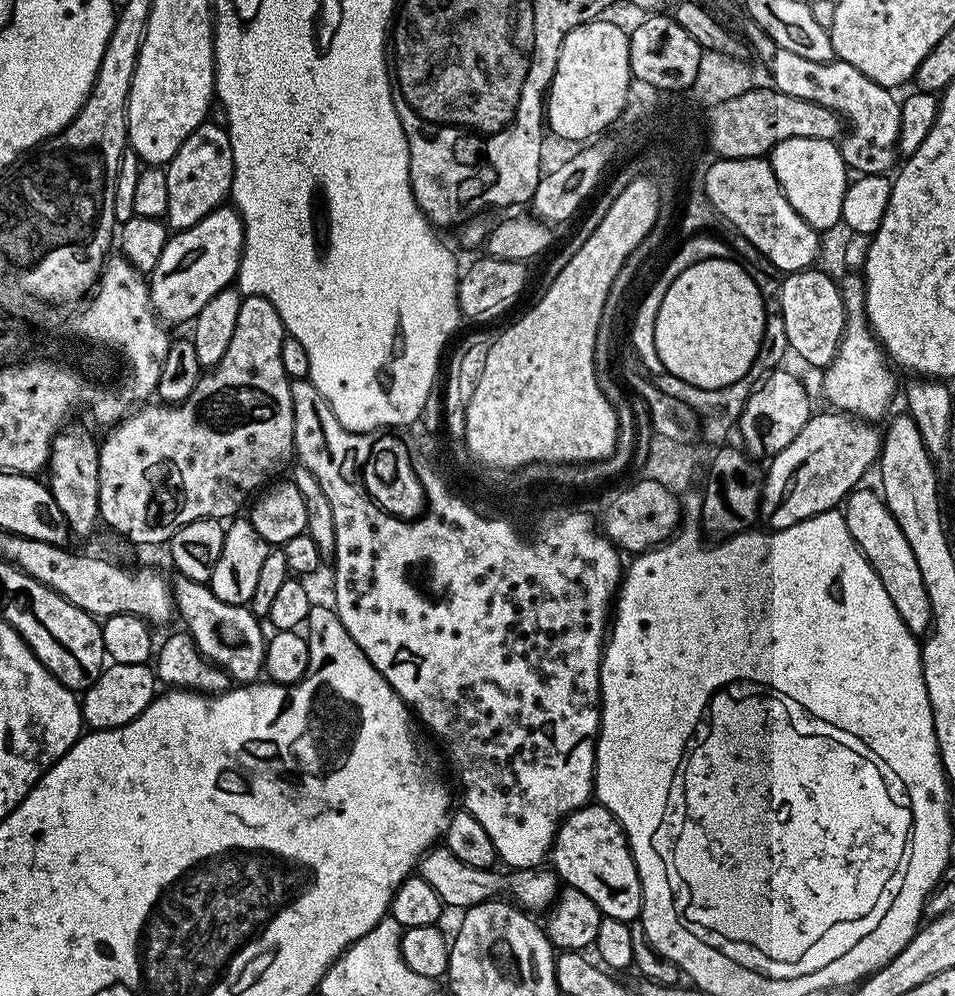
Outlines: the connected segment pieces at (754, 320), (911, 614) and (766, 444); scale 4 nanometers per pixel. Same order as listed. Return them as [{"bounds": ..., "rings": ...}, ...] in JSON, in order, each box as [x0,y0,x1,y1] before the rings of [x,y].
[{"bounds":[654,258,764,388],"rings":[[[711,258],[698,261],[683,270],[672,281],[670,290],[666,291],[666,298],[662,298],[662,304],[658,306],[657,321],[654,323],[654,343],[657,346],[658,358],[661,359],[664,372],[667,375],[677,376],[680,384],[693,384],[699,388],[725,388],[734,382],[742,380],[750,370],[751,364],[758,360],[760,355],[760,339],[764,336],[764,300],[760,297],[762,288],[753,280],[753,273],[746,270],[740,264],[735,264],[729,258]]]},{"bounds":[842,487,932,637],"rings":[[[864,487],[849,492],[842,505],[842,515],[850,530],[850,538],[854,538],[874,574],[882,578],[882,586],[886,586],[886,594],[890,594],[890,602],[894,602],[902,622],[906,622],[913,636],[923,637],[931,629],[932,611],[930,598],[926,594],[926,582],[922,582],[914,550],[910,550],[910,542],[906,542],[906,534],[902,534],[902,526],[898,526],[894,514],[890,514],[883,495]]]},{"bounds":[738,370,814,458],"rings":[[[772,370],[753,389],[738,419],[738,432],[740,428],[744,439],[743,451],[753,458],[771,458],[786,450],[786,446],[798,438],[798,430],[802,430],[814,414],[812,403],[813,397],[808,396],[800,376]]]}]

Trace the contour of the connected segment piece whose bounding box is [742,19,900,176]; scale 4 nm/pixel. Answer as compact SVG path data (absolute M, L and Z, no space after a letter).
M745 19L743 23L743 39L750 45L754 56L756 52L757 58L755 59L772 73L772 83L776 90L781 91L782 94L793 95L794 98L818 102L822 106L840 113L840 119L844 121L847 130L841 135L838 147L844 163L853 173L861 176L883 176L891 173L897 167L900 143L900 100L892 97L895 96L893 89L883 88L878 86L878 82L868 80L862 74L862 70L854 70L854 66L850 66L850 62L845 60L833 59L831 63L819 64L812 62L810 58L802 58L799 54L778 46L778 42L774 42L774 38L766 35L754 21Z

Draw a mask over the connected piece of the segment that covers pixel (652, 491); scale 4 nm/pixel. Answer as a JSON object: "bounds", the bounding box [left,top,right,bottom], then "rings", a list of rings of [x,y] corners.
{"bounds":[603,479,682,554],"rings":[[[638,479],[637,484],[624,488],[604,508],[603,535],[625,553],[639,554],[669,540],[682,523],[682,504],[677,493],[658,481]]]}

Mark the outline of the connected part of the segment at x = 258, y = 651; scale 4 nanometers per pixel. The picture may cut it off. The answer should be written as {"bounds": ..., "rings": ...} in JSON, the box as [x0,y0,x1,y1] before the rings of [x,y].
{"bounds":[172,575,266,685],"rings":[[[177,575],[172,584],[172,595],[174,597],[174,608],[184,619],[183,627],[186,629],[198,650],[204,655],[204,659],[210,664],[216,665],[223,672],[227,672],[233,681],[241,685],[251,684],[261,679],[264,672],[264,645],[266,643],[266,632],[260,629],[261,621],[252,612],[251,607],[242,604],[227,604],[222,602],[213,594],[208,584],[195,584],[190,578]]]}

